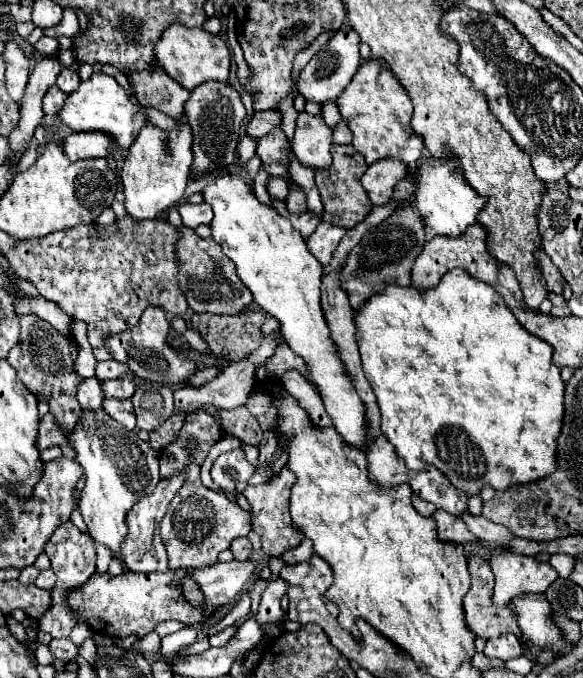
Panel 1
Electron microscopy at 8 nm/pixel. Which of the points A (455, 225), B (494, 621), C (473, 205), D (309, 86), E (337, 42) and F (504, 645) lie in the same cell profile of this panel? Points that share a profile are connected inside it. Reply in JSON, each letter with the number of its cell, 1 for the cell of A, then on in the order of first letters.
{"A":1,"B":2,"C":1,"D":3,"E":3,"F":4}

